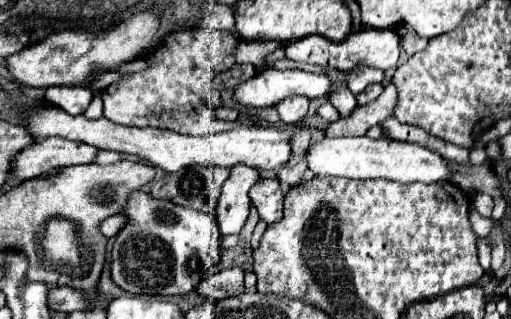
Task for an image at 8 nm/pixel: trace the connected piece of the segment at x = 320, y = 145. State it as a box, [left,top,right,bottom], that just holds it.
[307,136,453,182]

